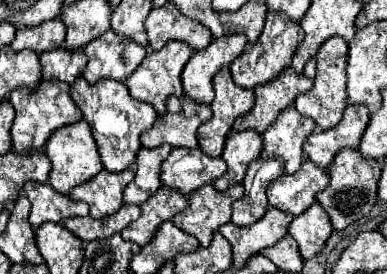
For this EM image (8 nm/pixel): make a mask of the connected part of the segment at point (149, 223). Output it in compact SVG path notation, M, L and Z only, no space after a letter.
M161 185L161 189L149 201L145 201L145 205L141 205L141 217L121 231L121 237L143 247L151 243L163 221L171 221L177 213L185 211L187 205L189 201L181 193Z

